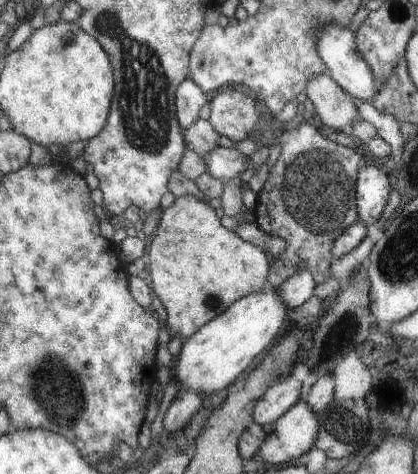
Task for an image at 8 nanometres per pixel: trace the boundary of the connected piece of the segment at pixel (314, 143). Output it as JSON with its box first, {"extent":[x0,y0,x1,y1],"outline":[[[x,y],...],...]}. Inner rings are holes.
{"extent":[253,120,363,289],"outline":[[[310,120],[302,122],[301,126],[284,128],[282,133],[283,134],[278,137],[279,146],[281,146],[281,156],[277,158],[277,162],[273,164],[273,167],[269,171],[263,189],[257,194],[256,205],[253,209],[255,223],[261,228],[261,230],[263,230],[263,232],[267,232],[267,234],[271,234],[271,236],[279,236],[287,241],[287,248],[273,260],[274,265],[270,268],[268,283],[277,289],[277,286],[281,286],[281,283],[284,280],[287,280],[292,274],[295,274],[295,272],[299,272],[299,270],[310,270],[311,274],[313,274],[313,278],[315,278],[315,284],[322,284],[324,281],[331,278],[331,270],[329,270],[329,268],[331,268],[331,263],[334,261],[333,255],[331,254],[333,242],[335,242],[335,240],[337,240],[337,238],[339,238],[349,226],[358,221],[356,207],[356,176],[360,167],[363,165],[363,160],[361,156],[351,148],[325,138]]]}

